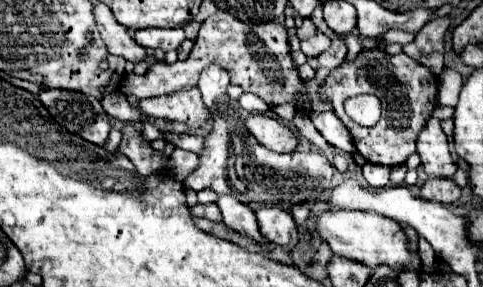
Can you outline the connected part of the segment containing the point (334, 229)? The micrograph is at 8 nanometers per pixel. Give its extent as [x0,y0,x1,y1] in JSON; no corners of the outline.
[318,210,422,270]

